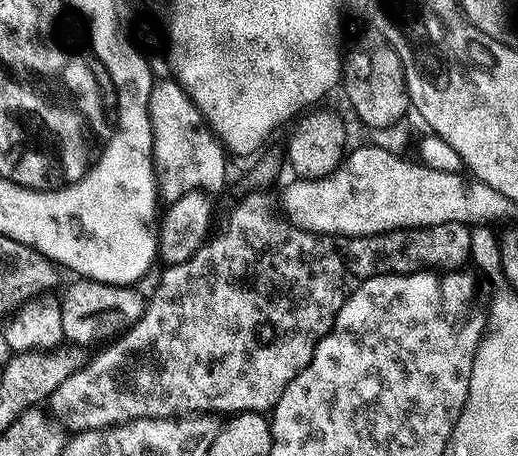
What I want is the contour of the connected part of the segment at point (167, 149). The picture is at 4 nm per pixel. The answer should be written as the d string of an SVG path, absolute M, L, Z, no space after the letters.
M177 80L155 81L148 96L148 116L152 124L154 179L158 181L158 197L169 204L193 190L215 192L226 182L227 151L214 131L206 124L196 104Z

